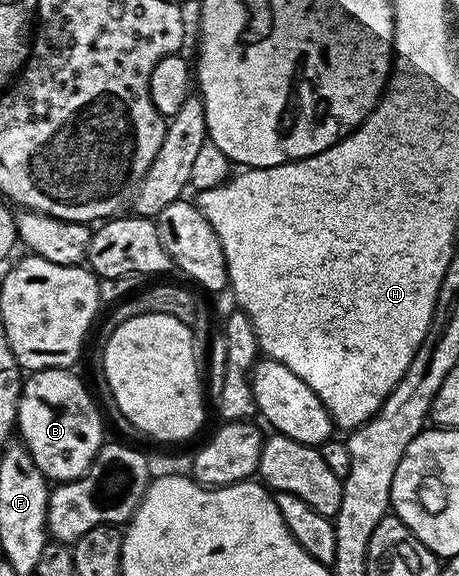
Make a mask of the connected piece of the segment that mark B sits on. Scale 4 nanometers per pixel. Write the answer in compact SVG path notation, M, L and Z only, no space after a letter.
M47 368L33 372L20 391L16 415L19 439L34 458L38 470L52 482L71 482L86 474L98 450L106 442L100 412L88 388L66 368Z

